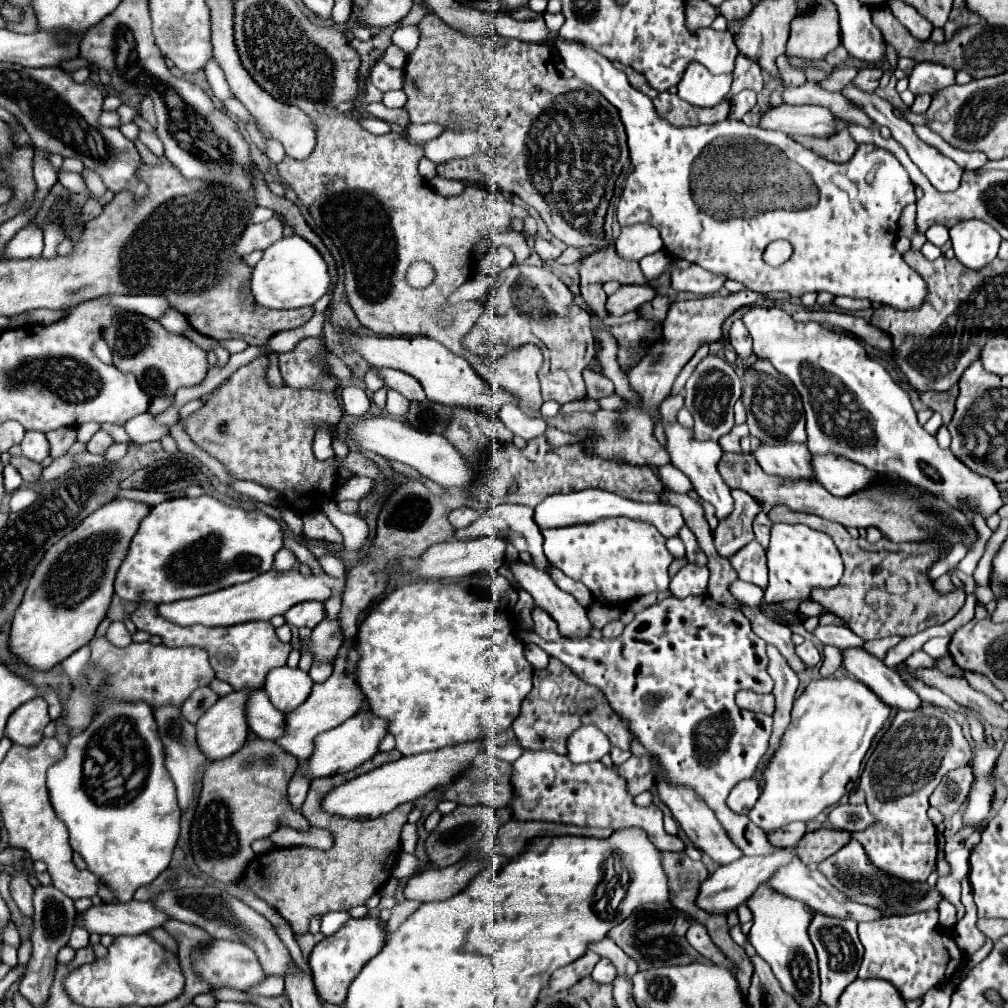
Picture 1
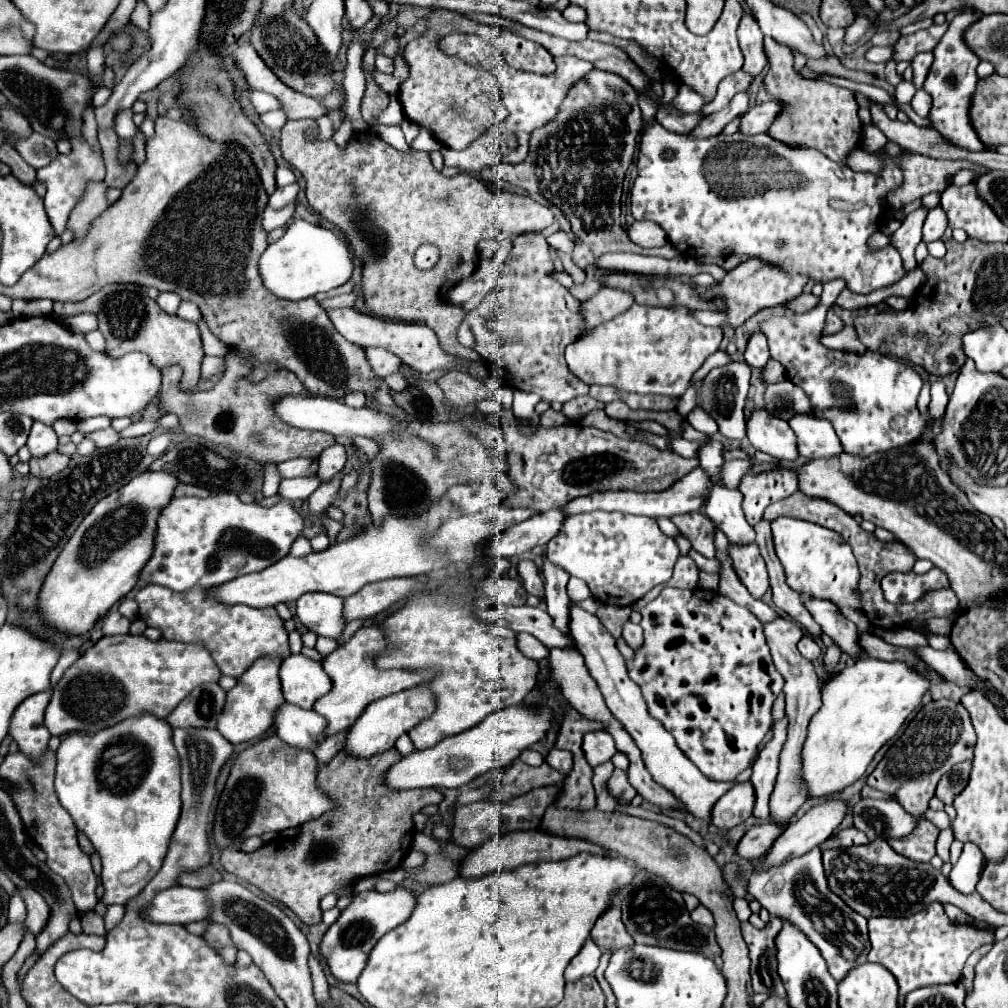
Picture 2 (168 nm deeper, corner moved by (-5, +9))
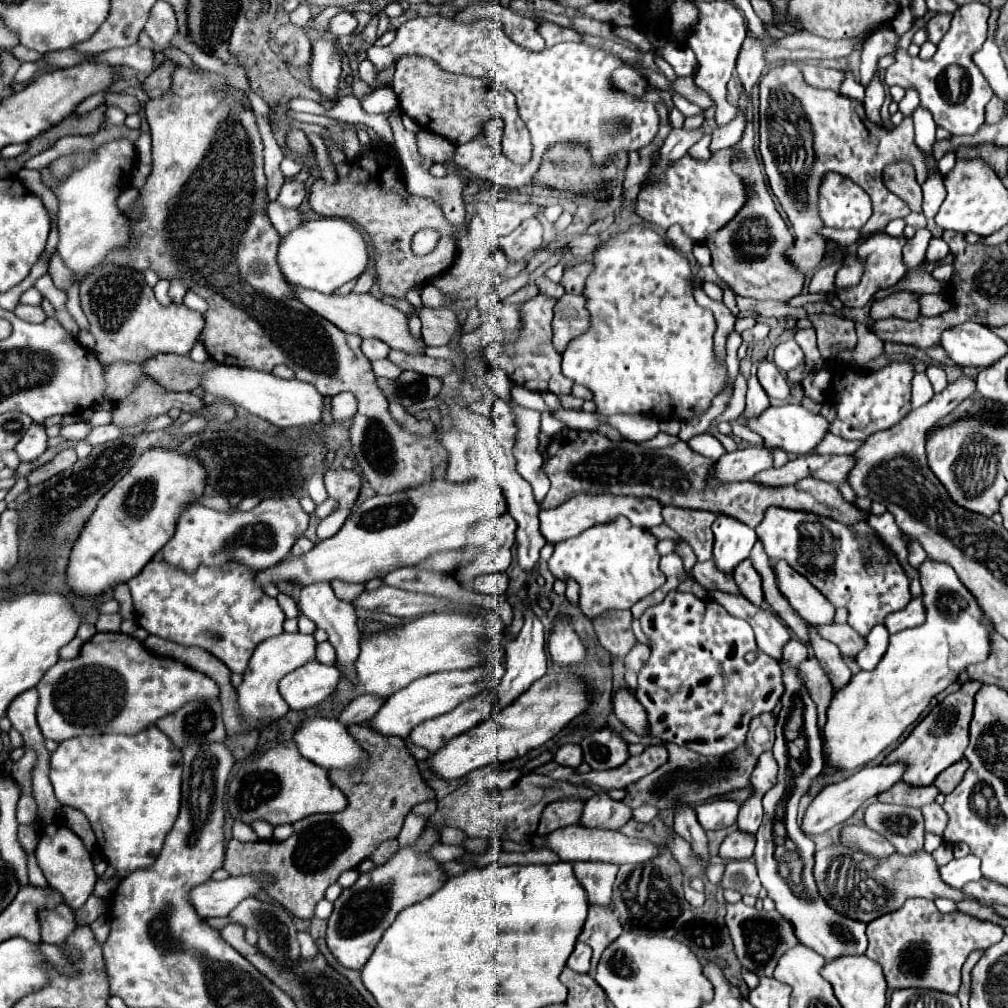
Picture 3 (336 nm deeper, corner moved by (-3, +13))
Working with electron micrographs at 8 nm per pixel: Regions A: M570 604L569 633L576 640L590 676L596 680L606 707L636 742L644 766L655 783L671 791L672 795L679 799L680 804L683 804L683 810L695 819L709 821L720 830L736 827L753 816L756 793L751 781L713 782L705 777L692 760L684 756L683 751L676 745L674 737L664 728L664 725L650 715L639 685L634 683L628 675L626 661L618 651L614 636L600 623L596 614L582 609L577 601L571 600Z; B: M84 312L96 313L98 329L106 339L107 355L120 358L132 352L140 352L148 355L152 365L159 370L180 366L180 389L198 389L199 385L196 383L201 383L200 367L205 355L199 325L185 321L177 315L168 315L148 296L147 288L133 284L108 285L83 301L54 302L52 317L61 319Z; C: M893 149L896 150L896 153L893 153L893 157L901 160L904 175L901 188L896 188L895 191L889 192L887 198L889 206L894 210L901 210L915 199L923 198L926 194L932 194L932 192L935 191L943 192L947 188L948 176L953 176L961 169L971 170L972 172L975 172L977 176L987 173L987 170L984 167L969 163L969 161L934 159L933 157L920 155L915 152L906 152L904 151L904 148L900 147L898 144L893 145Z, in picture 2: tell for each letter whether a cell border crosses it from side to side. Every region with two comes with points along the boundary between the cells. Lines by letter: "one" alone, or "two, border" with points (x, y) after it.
A: two, border (734, 782), (713, 805), (710, 815), (711, 821)
B: one
C: one

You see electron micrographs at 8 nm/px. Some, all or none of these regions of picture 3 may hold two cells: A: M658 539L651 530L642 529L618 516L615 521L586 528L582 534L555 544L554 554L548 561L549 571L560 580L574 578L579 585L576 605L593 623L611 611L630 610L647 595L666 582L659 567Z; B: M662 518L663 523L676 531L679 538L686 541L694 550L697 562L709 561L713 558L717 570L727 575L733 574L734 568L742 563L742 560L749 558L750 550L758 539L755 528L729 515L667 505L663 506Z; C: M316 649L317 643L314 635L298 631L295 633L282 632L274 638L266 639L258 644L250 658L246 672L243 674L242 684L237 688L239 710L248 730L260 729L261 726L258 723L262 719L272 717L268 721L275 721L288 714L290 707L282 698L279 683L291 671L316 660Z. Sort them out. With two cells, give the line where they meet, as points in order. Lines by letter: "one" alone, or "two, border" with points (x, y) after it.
A: one
B: two, border (717, 514), (710, 528), (713, 535), (713, 557)
C: one

